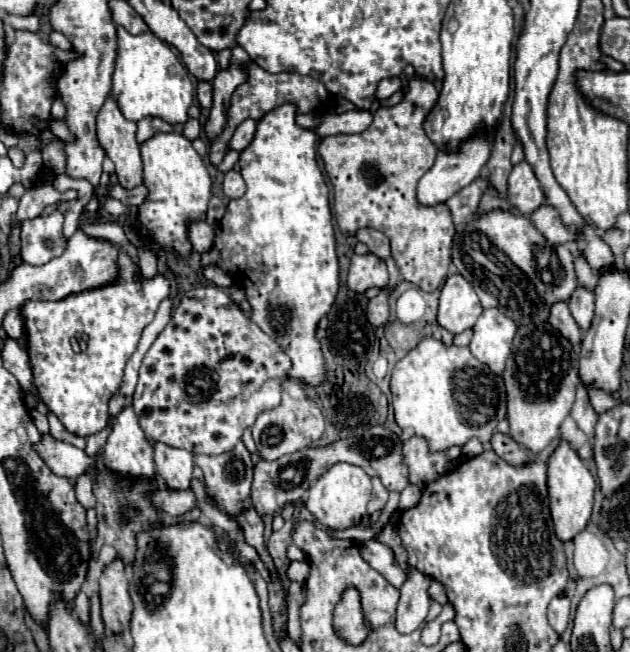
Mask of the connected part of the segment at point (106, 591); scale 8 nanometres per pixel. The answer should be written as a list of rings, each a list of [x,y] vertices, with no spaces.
[[[112,561],[100,577],[100,601],[106,633],[122,635],[130,629],[132,599],[128,595],[128,579],[124,575],[124,563]]]

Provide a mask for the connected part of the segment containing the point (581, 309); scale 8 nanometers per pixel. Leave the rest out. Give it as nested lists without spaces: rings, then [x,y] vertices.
[[[578,287],[568,301],[568,307],[570,307],[570,313],[572,313],[574,321],[578,323],[578,327],[582,331],[588,331],[592,317],[594,317],[594,293],[584,287]]]

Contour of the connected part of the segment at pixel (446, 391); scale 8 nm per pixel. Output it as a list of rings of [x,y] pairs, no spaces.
[[[432,337],[422,339],[406,357],[396,363],[390,389],[396,423],[402,429],[412,429],[416,437],[424,437],[428,441],[428,449],[432,451],[448,451],[454,445],[464,447],[474,437],[482,443],[488,443],[496,431],[496,425],[506,417],[506,389],[502,377],[476,361],[468,347],[444,347],[442,341]]]

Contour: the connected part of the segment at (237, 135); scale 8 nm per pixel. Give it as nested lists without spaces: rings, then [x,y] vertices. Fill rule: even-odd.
[[[246,119],[244,123],[238,125],[238,129],[234,131],[232,139],[230,139],[230,149],[236,149],[236,151],[244,151],[250,141],[254,139],[254,133],[256,133],[256,121],[254,119]]]

